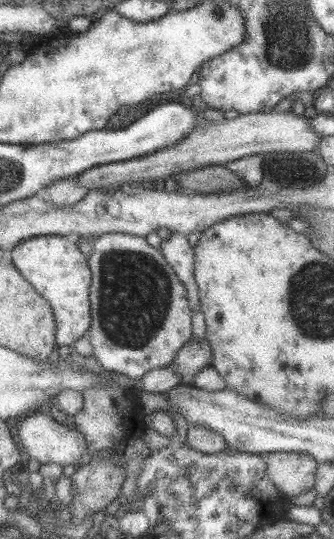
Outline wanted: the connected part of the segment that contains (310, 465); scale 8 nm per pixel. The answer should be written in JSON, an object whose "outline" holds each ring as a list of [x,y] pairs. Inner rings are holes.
{"outline":[[[272,452],[264,456],[266,475],[284,498],[303,494],[314,487],[316,460],[304,453]]]}

